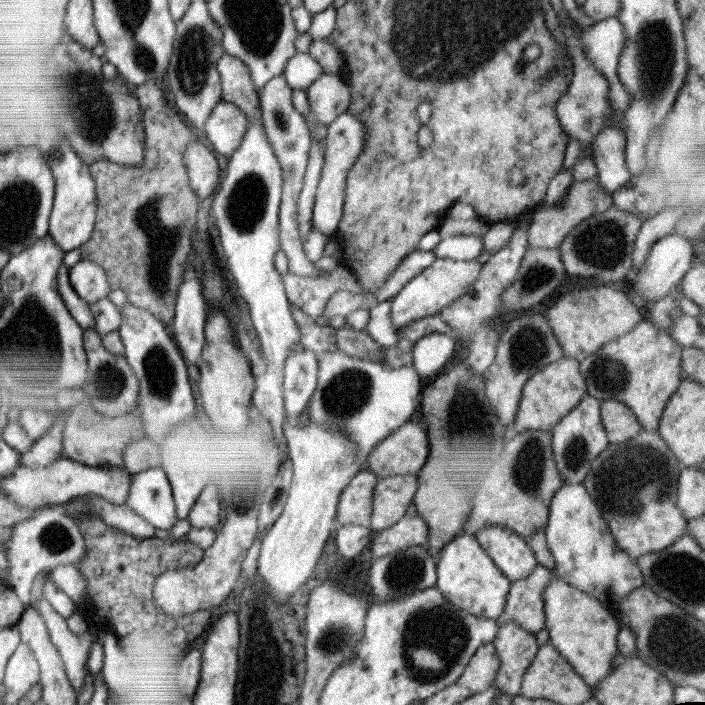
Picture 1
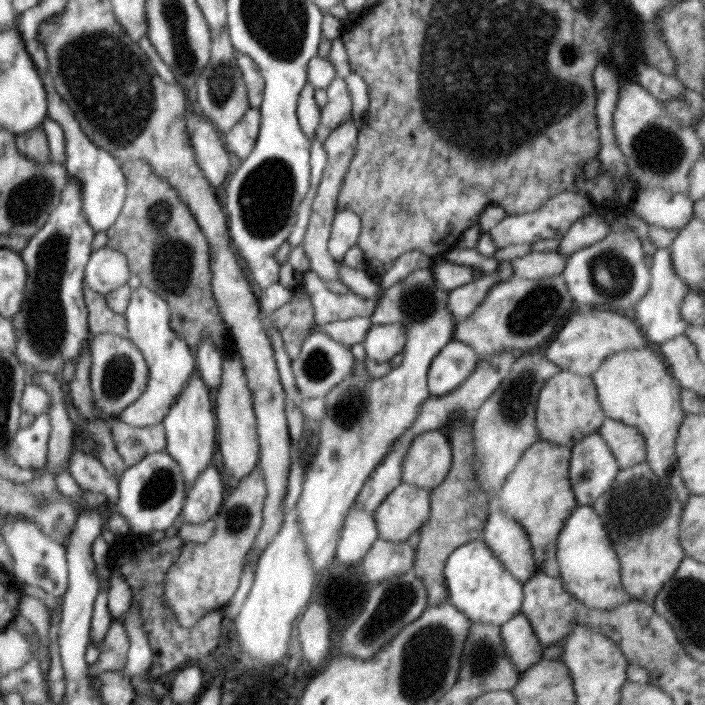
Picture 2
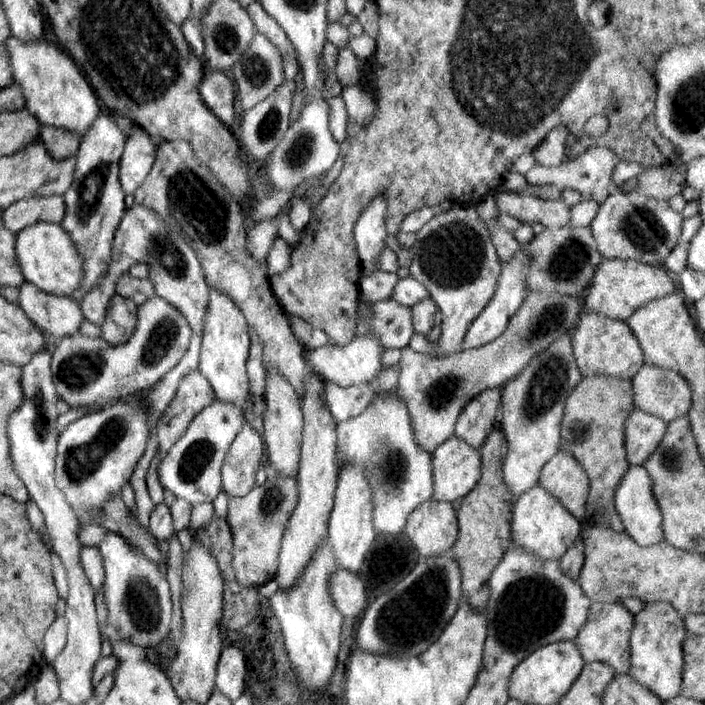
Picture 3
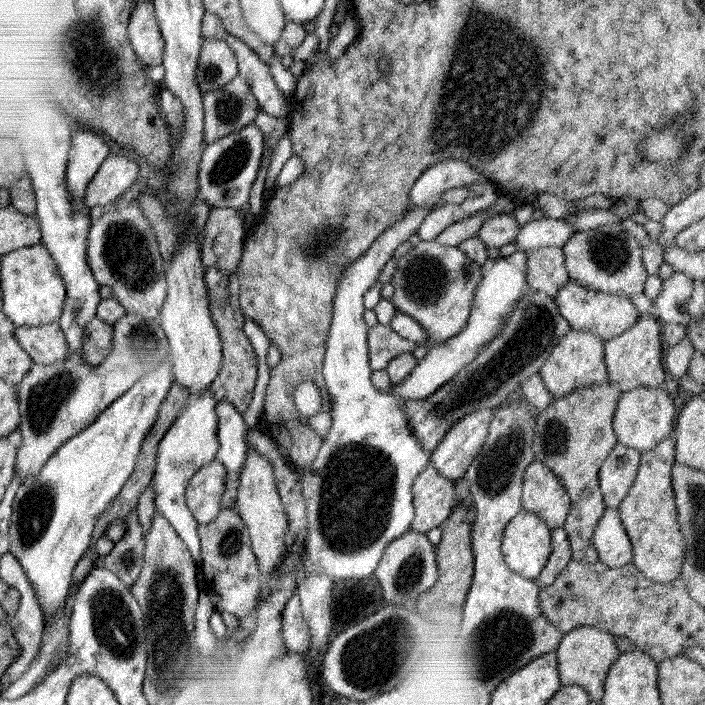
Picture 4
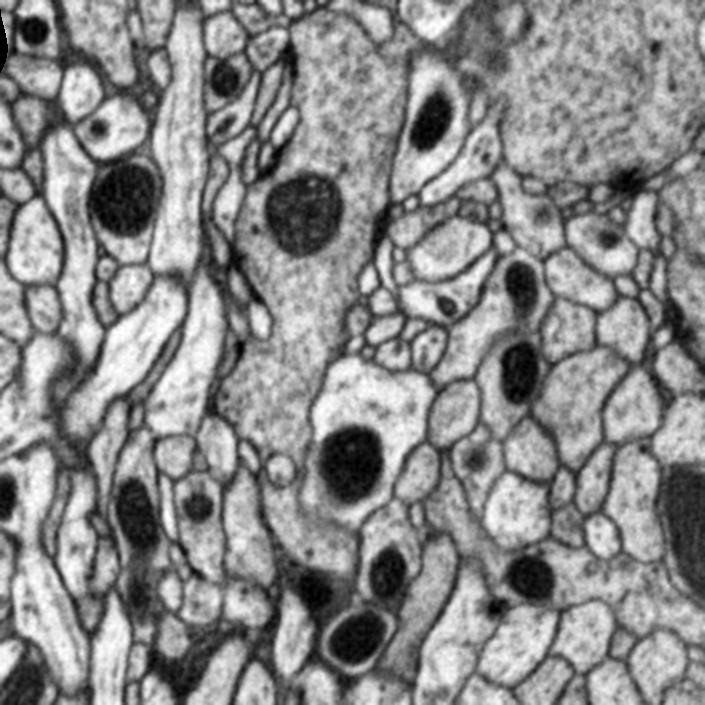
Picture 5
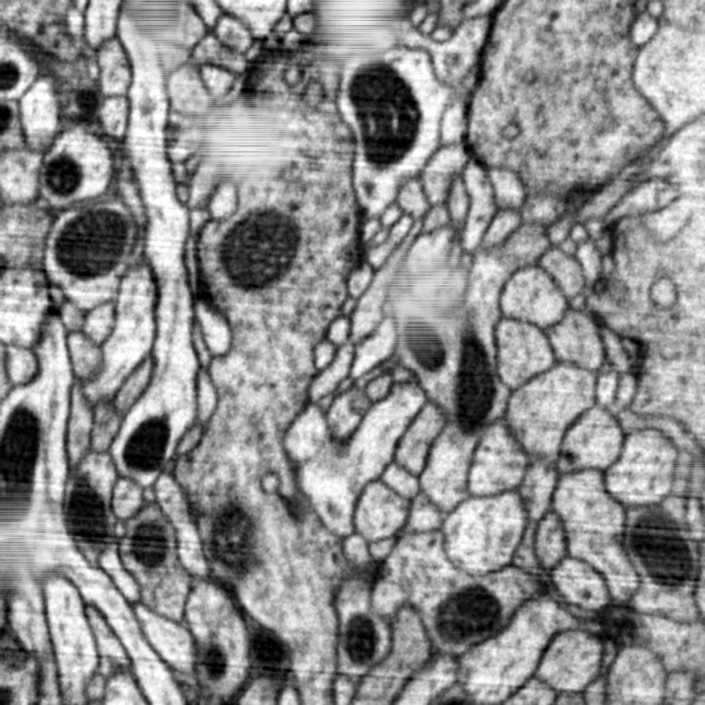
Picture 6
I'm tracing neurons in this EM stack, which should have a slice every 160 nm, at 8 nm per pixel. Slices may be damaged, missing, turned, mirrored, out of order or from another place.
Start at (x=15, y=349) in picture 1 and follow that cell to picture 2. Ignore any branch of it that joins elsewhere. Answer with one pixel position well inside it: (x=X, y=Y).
(x=52, y=329)

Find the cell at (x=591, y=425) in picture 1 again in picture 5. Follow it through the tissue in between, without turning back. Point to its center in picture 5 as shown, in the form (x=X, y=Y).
(x=593, y=480)

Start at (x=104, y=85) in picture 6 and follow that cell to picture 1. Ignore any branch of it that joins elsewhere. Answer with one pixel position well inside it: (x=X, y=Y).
(x=78, y=22)

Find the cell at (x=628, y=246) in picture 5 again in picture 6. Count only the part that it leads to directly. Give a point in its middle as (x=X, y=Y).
(x=565, y=269)

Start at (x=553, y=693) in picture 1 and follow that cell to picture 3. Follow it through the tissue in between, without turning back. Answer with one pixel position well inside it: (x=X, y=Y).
(x=606, y=638)

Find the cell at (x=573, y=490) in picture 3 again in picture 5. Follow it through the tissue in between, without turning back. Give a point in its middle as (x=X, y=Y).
(x=530, y=451)

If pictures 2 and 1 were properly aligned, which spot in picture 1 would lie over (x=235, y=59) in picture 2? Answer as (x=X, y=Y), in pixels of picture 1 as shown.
(x=209, y=60)

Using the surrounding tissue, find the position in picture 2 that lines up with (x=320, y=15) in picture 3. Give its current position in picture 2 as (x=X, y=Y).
(x=294, y=51)

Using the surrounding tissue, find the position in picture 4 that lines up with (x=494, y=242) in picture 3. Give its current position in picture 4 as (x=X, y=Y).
(x=466, y=272)

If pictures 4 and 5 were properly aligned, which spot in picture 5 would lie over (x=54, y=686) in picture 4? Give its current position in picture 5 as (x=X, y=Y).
(x=28, y=642)

